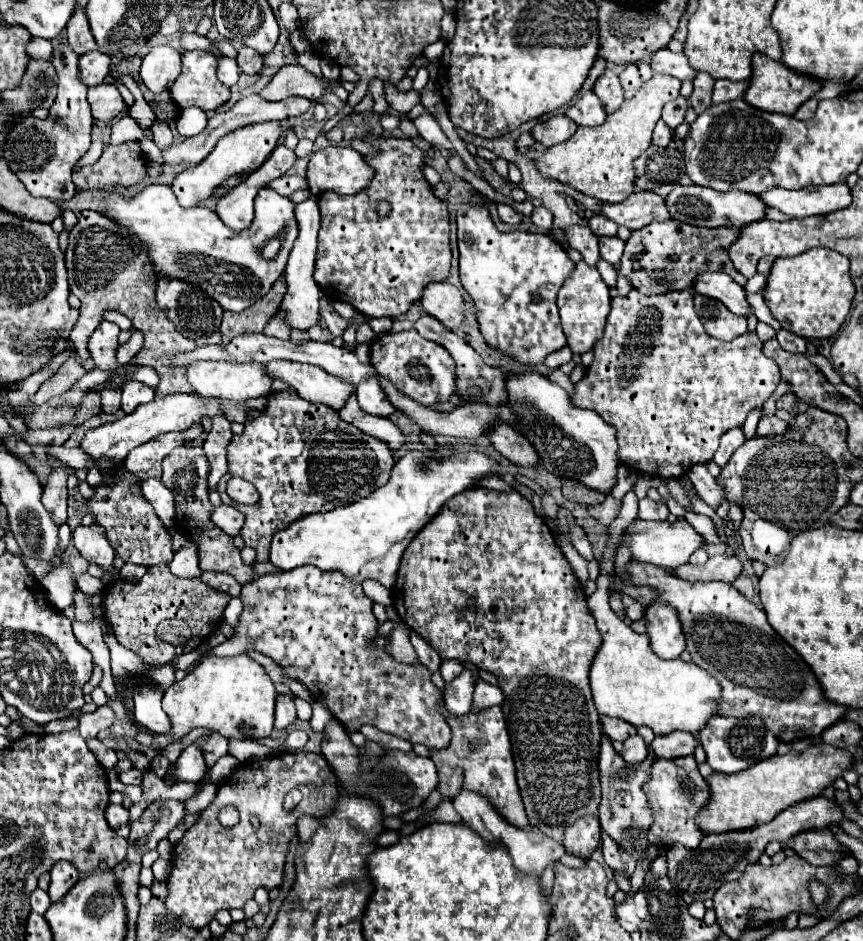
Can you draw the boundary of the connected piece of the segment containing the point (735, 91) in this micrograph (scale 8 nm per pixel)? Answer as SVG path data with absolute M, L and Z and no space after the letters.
M718 79L714 85L714 95L712 101L714 103L726 103L726 101L734 101L734 99L742 99L746 93L746 87L750 85L750 81L730 81L730 79Z

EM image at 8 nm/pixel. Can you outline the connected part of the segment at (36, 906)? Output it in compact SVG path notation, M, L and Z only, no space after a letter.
M42 889L32 891L32 895L30 895L30 905L32 905L32 911L36 911L36 913L44 915L44 913L46 913L46 909L50 907L48 893L46 893L46 891L42 891Z

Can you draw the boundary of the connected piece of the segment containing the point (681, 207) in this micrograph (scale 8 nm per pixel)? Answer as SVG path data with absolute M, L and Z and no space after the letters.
M678 185L674 187L668 195L666 195L666 207L670 211L670 215L678 221L690 223L690 225L698 225L698 227L720 227L720 225L748 225L752 221L760 221L764 219L764 209L766 205L762 203L762 199L758 199L752 193L744 193L744 191L714 191L708 187L700 187L700 185Z

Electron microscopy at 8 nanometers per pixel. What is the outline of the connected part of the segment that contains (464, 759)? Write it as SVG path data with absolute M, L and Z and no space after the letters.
M494 705L490 709L484 709L480 713L468 713L462 719L446 719L452 729L452 741L446 749L430 749L430 759L438 767L440 785L438 791L444 795L444 799L456 795L452 789L470 789L480 795L484 795L496 811L506 817L508 823L516 827L526 827L528 817L524 813L522 797L518 793L516 785L516 773L514 773L514 761L512 761L512 745L504 721L504 713L500 705Z

